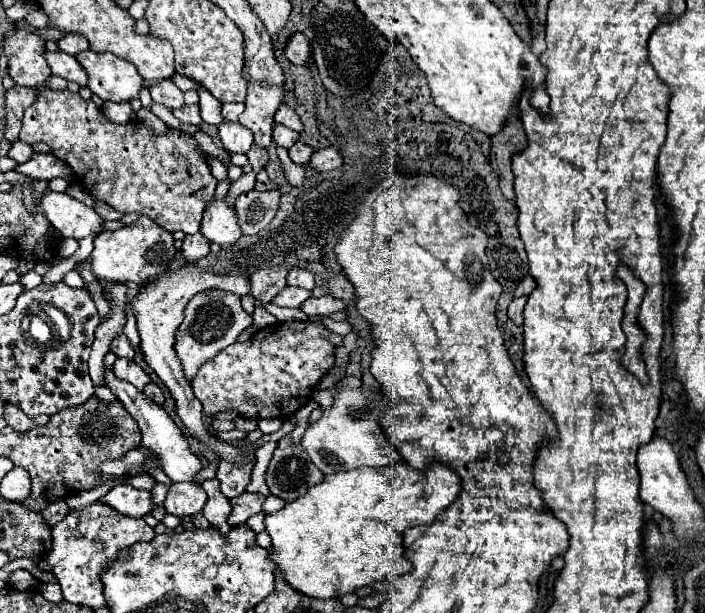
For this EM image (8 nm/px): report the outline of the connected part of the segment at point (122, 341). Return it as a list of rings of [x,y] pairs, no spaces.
[[[121,334],[119,338],[115,338],[115,342],[111,342],[111,352],[117,358],[129,358],[129,360],[133,360],[133,356],[135,356],[135,352],[133,352],[129,340],[125,338],[125,334]]]

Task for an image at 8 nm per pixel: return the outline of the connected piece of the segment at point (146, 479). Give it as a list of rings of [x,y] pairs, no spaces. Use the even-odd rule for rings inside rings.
[[[148,473],[142,474],[141,476],[134,476],[130,479],[125,477],[123,484],[130,484],[137,489],[149,490],[153,489],[156,480]]]

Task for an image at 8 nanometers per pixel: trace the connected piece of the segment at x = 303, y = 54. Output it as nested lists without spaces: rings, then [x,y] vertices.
[[[297,32],[295,36],[289,38],[289,42],[285,46],[285,56],[293,64],[307,64],[309,62],[311,48],[309,48],[309,40],[305,38],[305,34]]]

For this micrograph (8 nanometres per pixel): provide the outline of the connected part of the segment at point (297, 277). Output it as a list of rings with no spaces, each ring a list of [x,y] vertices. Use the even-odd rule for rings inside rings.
[[[291,268],[289,276],[287,276],[287,284],[311,290],[315,286],[315,280],[313,280],[313,274],[309,270],[305,270],[305,268]]]

